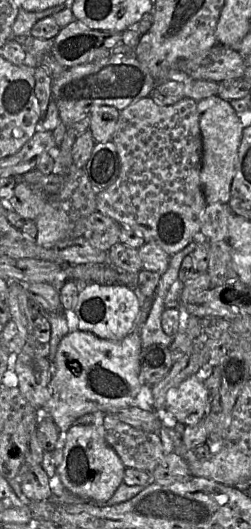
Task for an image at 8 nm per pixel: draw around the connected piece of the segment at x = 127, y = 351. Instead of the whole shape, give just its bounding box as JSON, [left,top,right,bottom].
[44,296,154,432]

